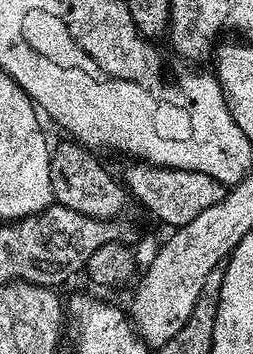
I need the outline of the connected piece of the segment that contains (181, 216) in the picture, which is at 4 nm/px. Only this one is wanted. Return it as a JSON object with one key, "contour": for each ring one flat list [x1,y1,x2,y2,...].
{"contour":[[145,162,131,163,131,168,126,172,125,187,129,195,134,196,158,220,170,224,171,229,184,226,197,218,208,206,221,204,228,188,216,178,208,174,200,174,196,170,180,170,179,168,160,168,157,164]]}

